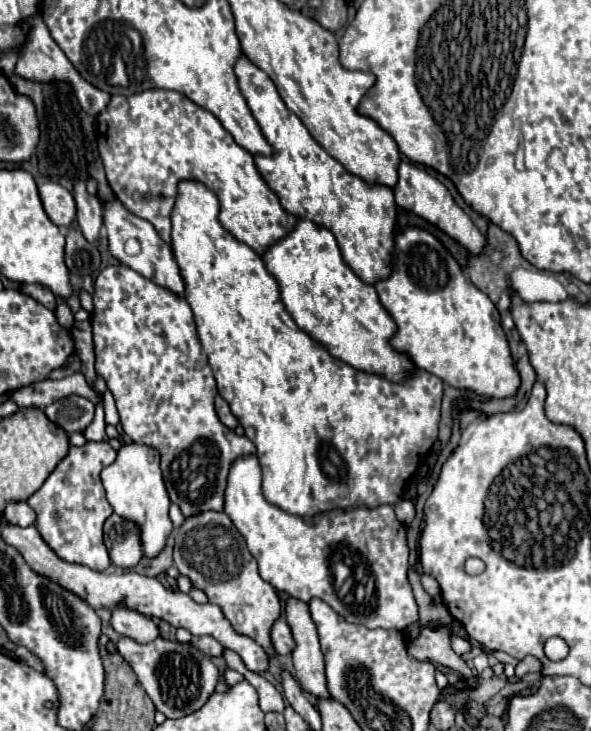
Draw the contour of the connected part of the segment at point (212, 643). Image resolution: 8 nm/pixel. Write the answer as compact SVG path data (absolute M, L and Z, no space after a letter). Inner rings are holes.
M208 635L204 639L196 639L196 647L200 647L200 651L204 651L210 657L222 657L224 653L224 645L216 639L208 639Z

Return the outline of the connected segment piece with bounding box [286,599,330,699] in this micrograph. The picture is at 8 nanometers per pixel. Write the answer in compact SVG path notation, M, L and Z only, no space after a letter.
M288 599L286 619L296 641L292 657L294 671L302 689L316 699L328 699L330 693L326 689L324 677L324 655L318 643L316 625L308 615L308 607L298 599Z

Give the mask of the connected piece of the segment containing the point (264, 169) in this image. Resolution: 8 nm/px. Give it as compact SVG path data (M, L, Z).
M246 55L236 61L234 73L254 119L258 121L266 141L272 145L270 155L254 155L254 163L262 179L280 197L280 203L288 213L298 219L310 219L332 231L342 257L352 271L364 279L364 283L376 283L376 279L384 275L388 255L392 253L396 223L392 189L386 185L366 183L362 177L348 173L334 157L330 157L314 141L304 123L284 105L272 79Z

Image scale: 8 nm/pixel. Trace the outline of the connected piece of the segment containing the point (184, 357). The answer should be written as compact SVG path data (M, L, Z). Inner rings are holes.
M126 265L106 267L94 283L94 353L96 375L102 377L114 395L120 425L132 441L154 447L162 457L162 475L168 495L180 505L182 513L196 515L200 511L224 509L224 487L228 467L234 459L256 451L248 437L236 435L220 423L214 411L214 397L218 395L212 369L202 353L194 315L186 299L174 291L142 277Z

